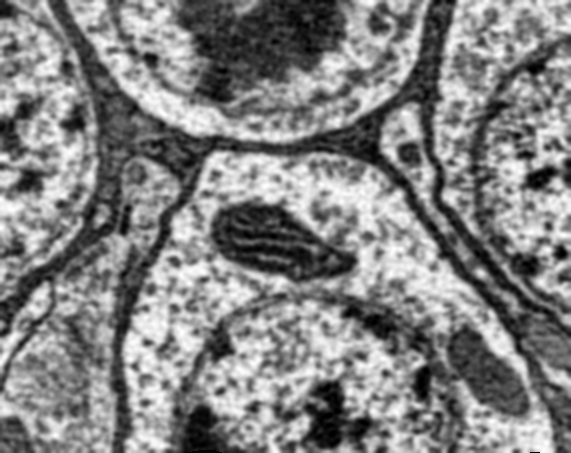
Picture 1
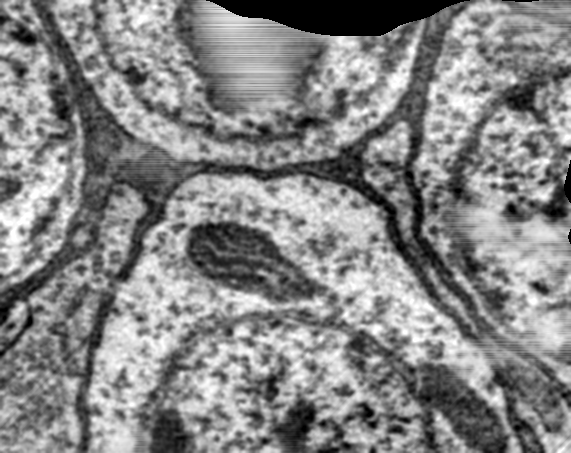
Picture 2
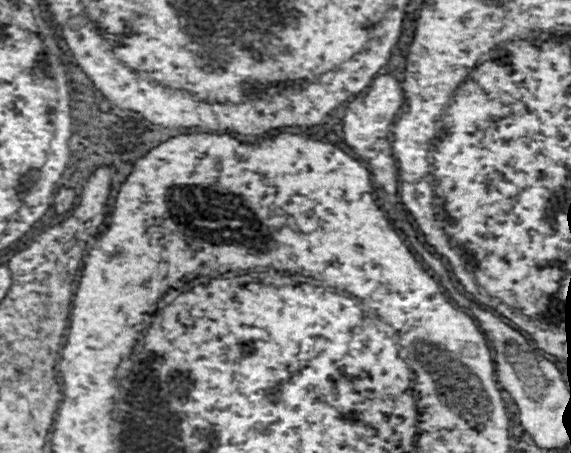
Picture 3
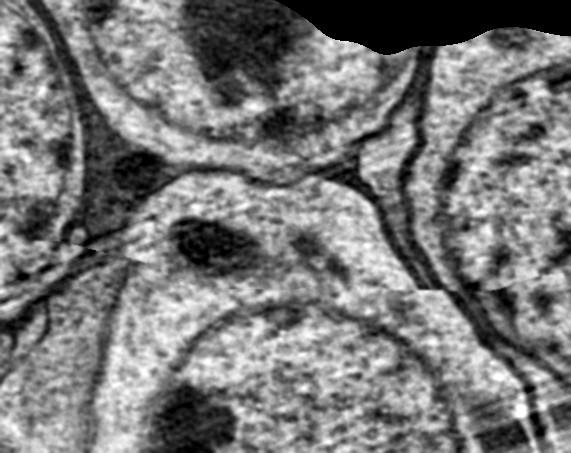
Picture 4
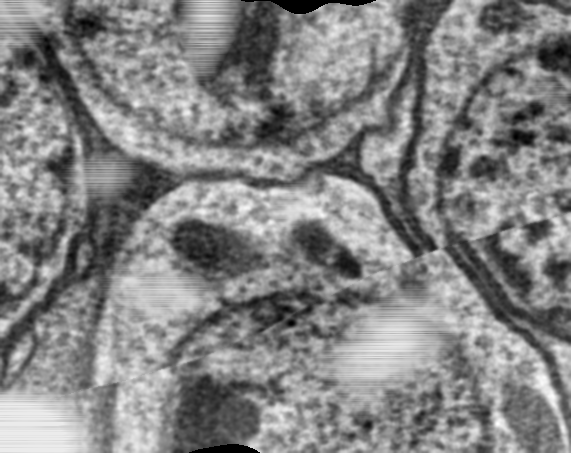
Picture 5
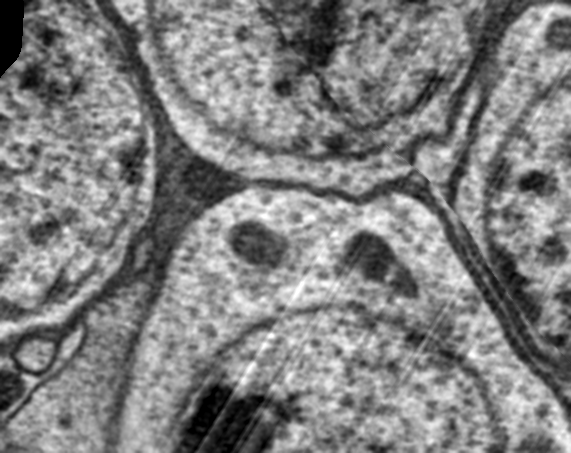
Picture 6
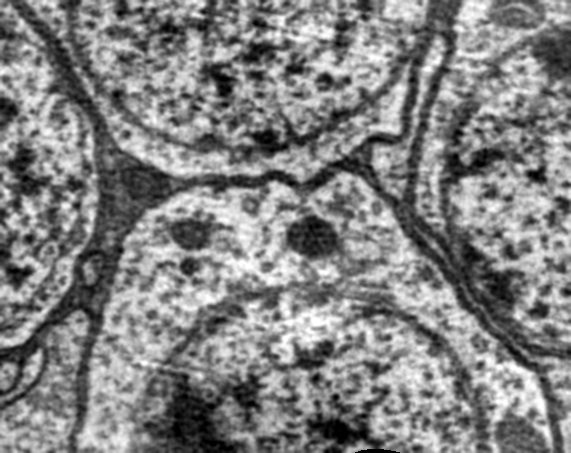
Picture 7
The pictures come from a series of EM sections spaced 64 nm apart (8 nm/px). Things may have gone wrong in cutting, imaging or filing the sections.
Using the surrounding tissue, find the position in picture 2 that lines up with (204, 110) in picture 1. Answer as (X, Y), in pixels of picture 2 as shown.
(189, 129)

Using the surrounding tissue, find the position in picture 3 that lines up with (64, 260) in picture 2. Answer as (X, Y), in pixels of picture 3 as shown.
(46, 220)

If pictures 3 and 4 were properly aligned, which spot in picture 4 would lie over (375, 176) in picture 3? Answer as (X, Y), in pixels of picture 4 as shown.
(388, 215)

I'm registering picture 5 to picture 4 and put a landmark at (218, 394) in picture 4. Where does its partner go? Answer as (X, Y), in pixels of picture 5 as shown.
(239, 387)

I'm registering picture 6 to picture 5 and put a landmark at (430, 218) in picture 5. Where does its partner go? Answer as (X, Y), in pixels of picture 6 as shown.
(476, 226)

